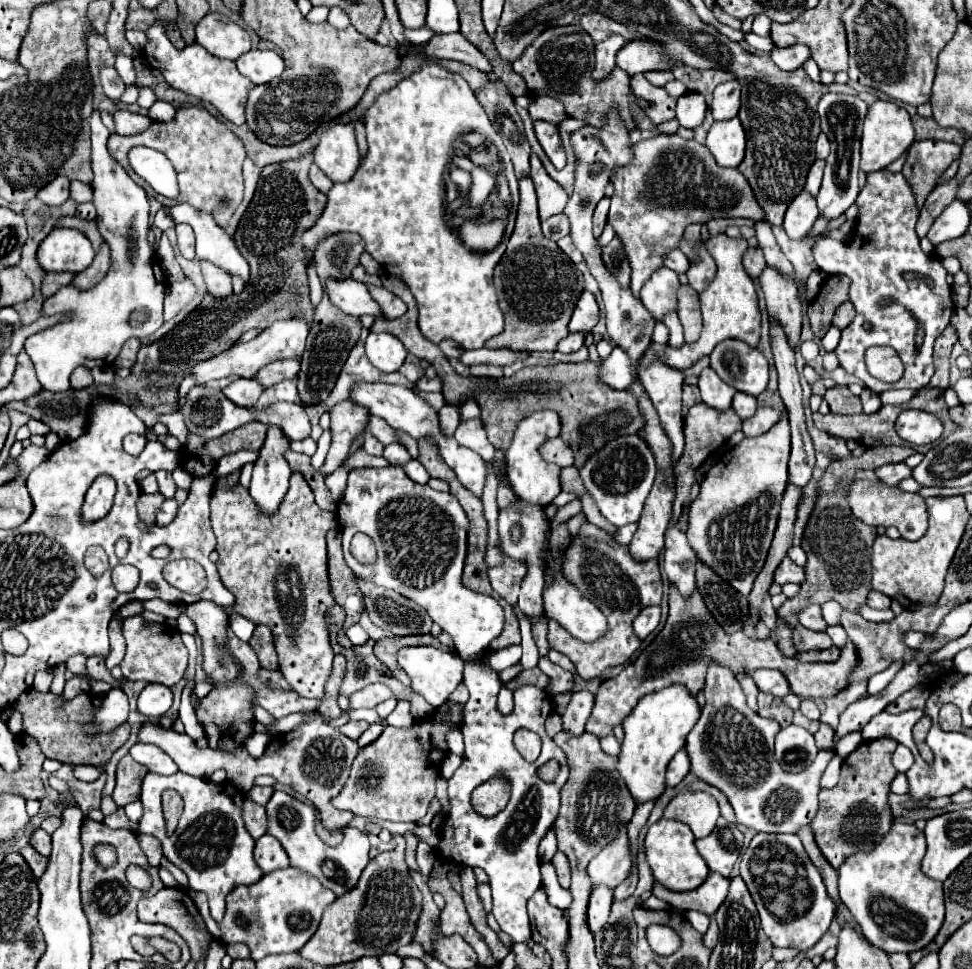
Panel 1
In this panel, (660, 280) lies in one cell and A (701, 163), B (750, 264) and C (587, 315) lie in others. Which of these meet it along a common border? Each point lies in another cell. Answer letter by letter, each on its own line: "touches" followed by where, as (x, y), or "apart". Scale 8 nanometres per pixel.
A: touches (649, 278)
B: apart
C: apart

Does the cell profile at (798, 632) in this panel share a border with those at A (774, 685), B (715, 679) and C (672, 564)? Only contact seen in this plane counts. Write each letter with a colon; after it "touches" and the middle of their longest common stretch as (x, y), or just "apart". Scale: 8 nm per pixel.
A: apart
B: apart
C: apart

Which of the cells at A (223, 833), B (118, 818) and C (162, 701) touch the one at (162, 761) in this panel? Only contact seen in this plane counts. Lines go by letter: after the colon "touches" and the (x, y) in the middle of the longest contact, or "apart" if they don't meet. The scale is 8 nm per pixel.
A: touches (162, 773)
B: apart
C: apart

